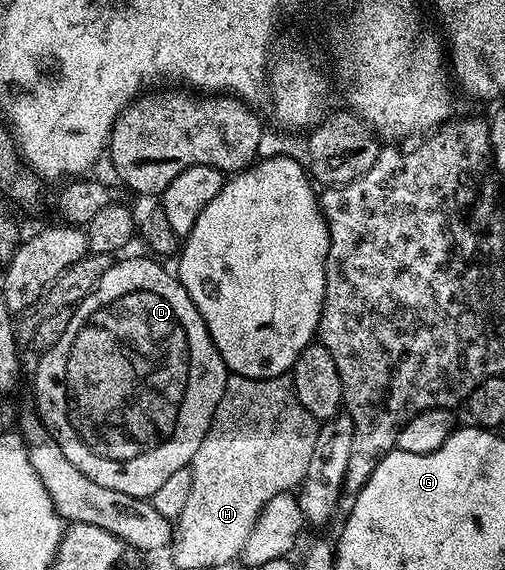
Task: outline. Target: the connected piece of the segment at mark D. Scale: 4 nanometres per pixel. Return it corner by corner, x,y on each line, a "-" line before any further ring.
149,255
144,256
129,257
126,261
114,260
110,264
108,271
99,279
98,285
70,312
67,331
63,331
59,343
40,354
37,378
33,381
33,389
37,392
35,412
44,423
46,431
55,439
55,443
59,443
63,455
67,455
67,459
71,459
71,463
75,463
75,467
79,467
79,471
87,475
87,479
99,483
99,487
121,491
123,495
138,499
152,498
159,491
159,487
163,487
163,483
167,483
167,479
175,475
175,471
186,468
192,462
195,451
199,451
199,443
203,443
203,435
207,435
211,427
215,407
219,407
219,399
223,399
227,379
231,376
215,343
209,337
205,320
199,315
195,303
187,295
180,280
170,270
169,274
161,266
164,264
160,260

